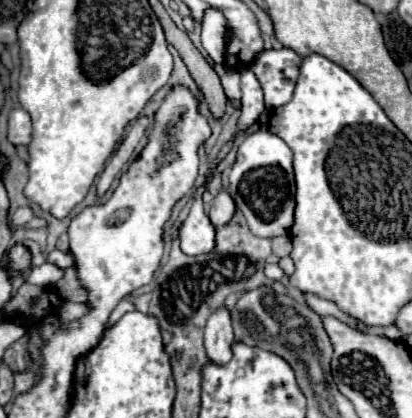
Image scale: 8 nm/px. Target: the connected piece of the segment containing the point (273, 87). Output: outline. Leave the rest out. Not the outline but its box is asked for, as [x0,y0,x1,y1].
[249,48,301,110]

